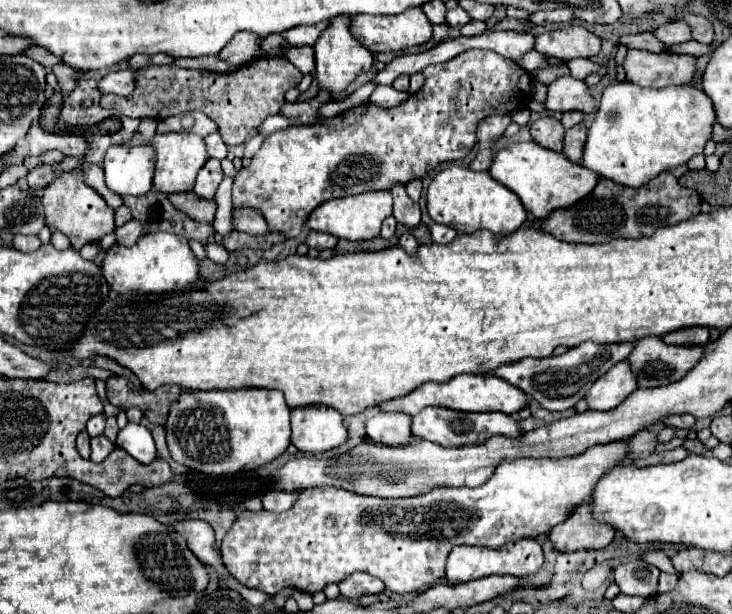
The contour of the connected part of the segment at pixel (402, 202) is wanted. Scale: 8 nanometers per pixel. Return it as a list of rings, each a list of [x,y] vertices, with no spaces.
[[[394,186],[390,190],[390,194],[394,198],[394,218],[400,224],[406,224],[410,228],[418,226],[420,224],[420,206],[410,200],[404,186]]]

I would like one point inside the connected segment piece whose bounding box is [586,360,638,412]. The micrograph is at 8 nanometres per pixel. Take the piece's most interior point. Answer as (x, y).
(612, 389)

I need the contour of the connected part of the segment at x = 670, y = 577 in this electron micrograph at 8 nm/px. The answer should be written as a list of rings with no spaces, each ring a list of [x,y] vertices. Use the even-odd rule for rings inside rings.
[[[660,574],[660,582],[658,582],[658,594],[670,592],[678,582],[678,574]]]

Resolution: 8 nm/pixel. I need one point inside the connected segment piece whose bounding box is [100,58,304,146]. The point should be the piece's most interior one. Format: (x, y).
(238, 102)

